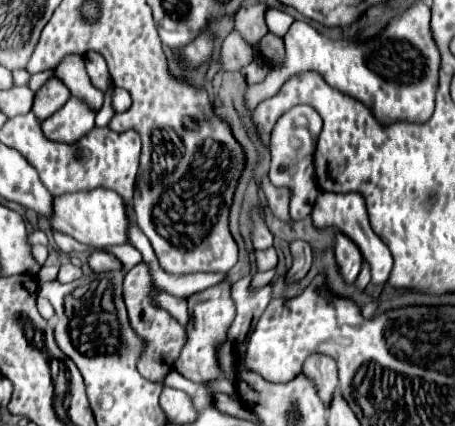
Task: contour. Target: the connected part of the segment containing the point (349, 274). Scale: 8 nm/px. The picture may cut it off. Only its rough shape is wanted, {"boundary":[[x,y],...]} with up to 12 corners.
{"boundary":[[336,232],[334,253],[341,275],[353,283],[361,253],[344,234]]}

